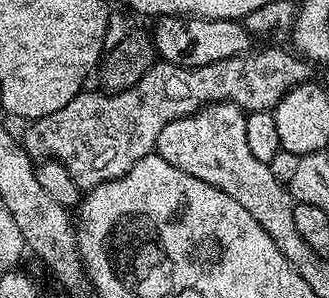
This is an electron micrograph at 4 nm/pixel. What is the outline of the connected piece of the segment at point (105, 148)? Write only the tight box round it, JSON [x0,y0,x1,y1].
[21,46,312,190]

